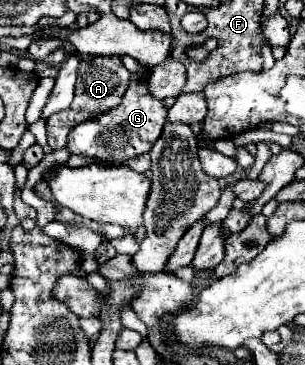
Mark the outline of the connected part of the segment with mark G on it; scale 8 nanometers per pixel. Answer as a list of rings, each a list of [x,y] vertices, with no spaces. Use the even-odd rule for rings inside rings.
[[[149,67],[143,69],[143,73],[131,73],[129,89],[119,107],[101,115],[101,119],[89,119],[85,123],[79,123],[69,133],[67,149],[71,149],[71,153],[85,153],[97,157],[97,161],[105,165],[121,165],[125,159],[151,151],[167,121],[167,107],[163,99],[149,93]]]

